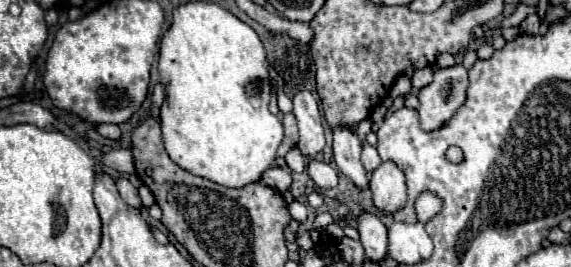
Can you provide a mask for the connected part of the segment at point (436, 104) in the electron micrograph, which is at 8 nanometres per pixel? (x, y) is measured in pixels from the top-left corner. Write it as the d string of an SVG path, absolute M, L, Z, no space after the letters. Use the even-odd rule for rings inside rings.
M462 65L436 71L434 81L418 91L418 113L422 129L432 131L446 123L456 113L456 109L466 101L466 89L468 71Z

